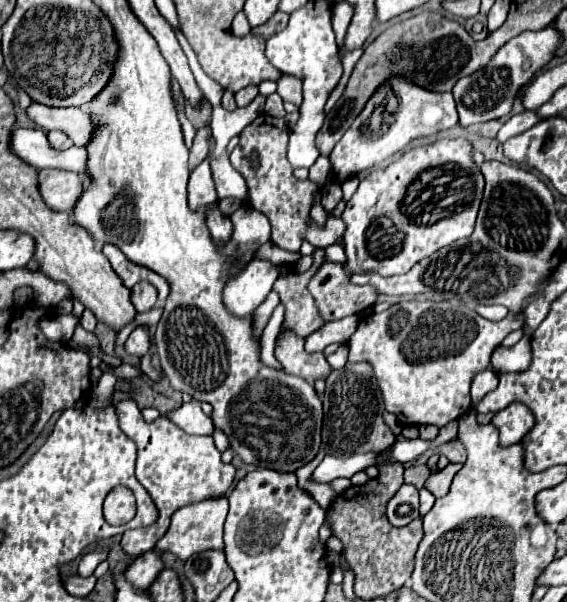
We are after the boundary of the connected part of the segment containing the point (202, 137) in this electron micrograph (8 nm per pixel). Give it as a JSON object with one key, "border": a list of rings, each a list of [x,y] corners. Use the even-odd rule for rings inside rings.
{"border":[[[206,127],[196,131],[194,145],[192,145],[192,149],[190,149],[190,169],[194,169],[196,165],[200,165],[200,163],[206,159],[206,155],[210,153],[210,143],[208,143],[208,139],[210,139],[210,131],[208,131]]]}

